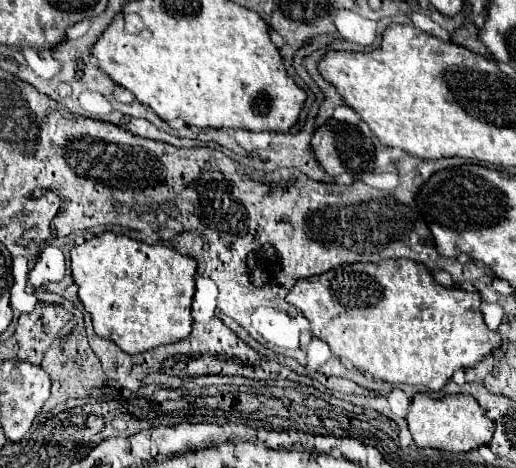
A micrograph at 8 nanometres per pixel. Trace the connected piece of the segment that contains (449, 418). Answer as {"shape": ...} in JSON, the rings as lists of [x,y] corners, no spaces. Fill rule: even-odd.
{"shape":[[[418,392],[412,398],[406,420],[412,432],[412,438],[420,448],[428,446],[428,448],[438,448],[446,452],[468,452],[482,444],[488,444],[494,434],[494,422],[486,416],[480,404],[468,394],[452,394],[446,398],[434,400],[428,394]]]}

